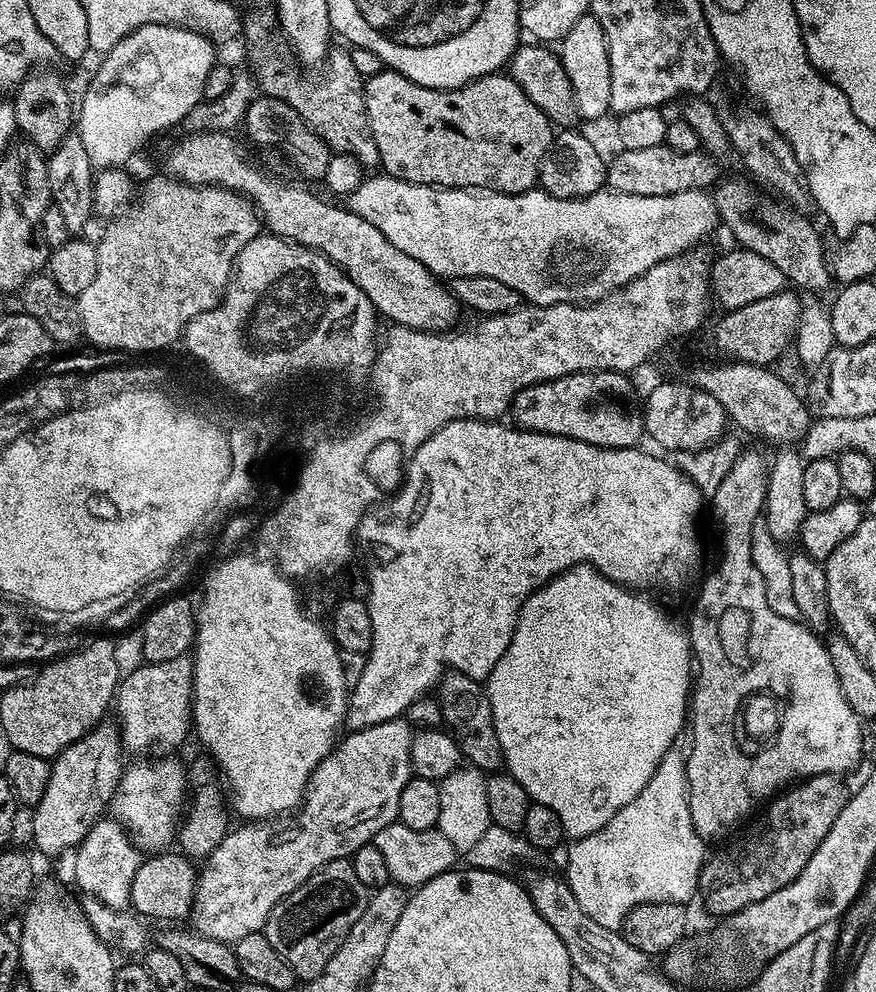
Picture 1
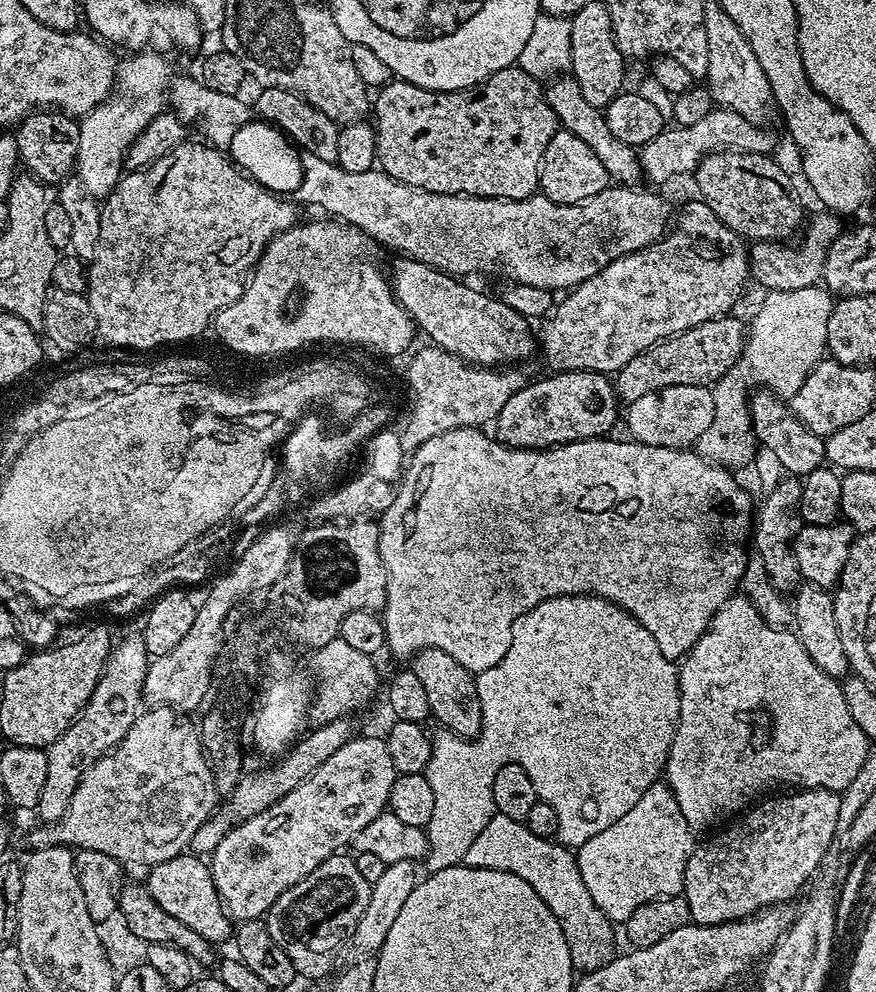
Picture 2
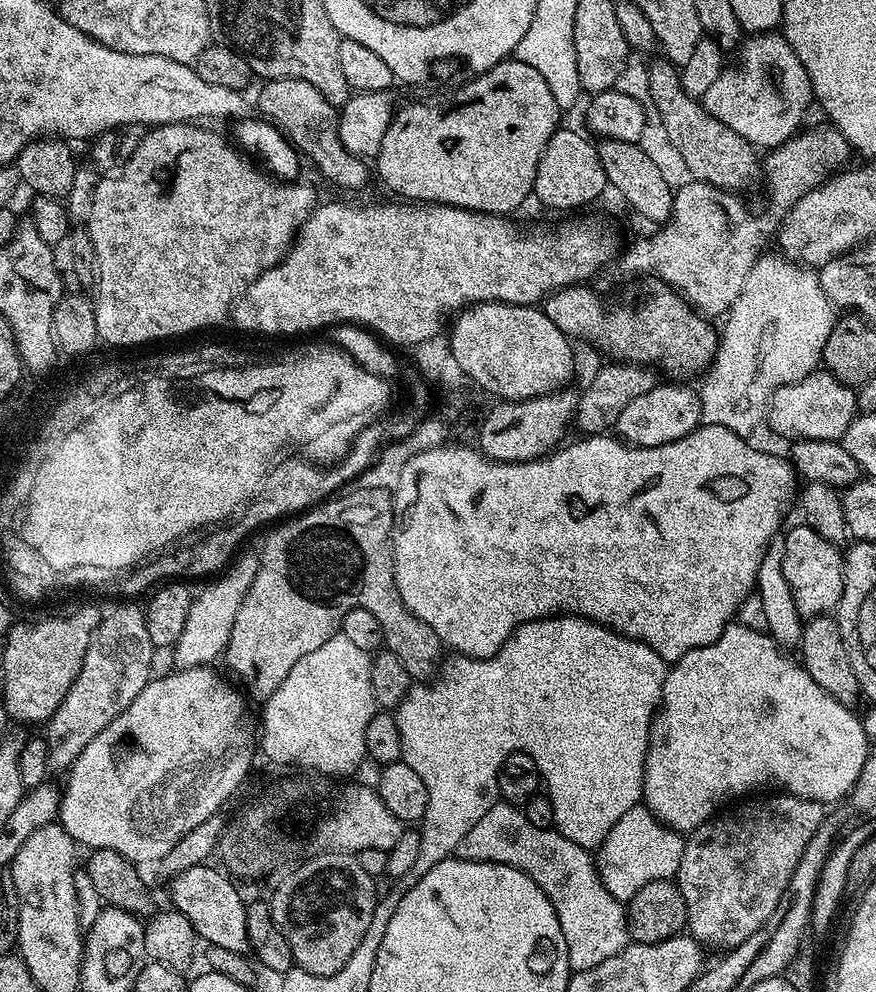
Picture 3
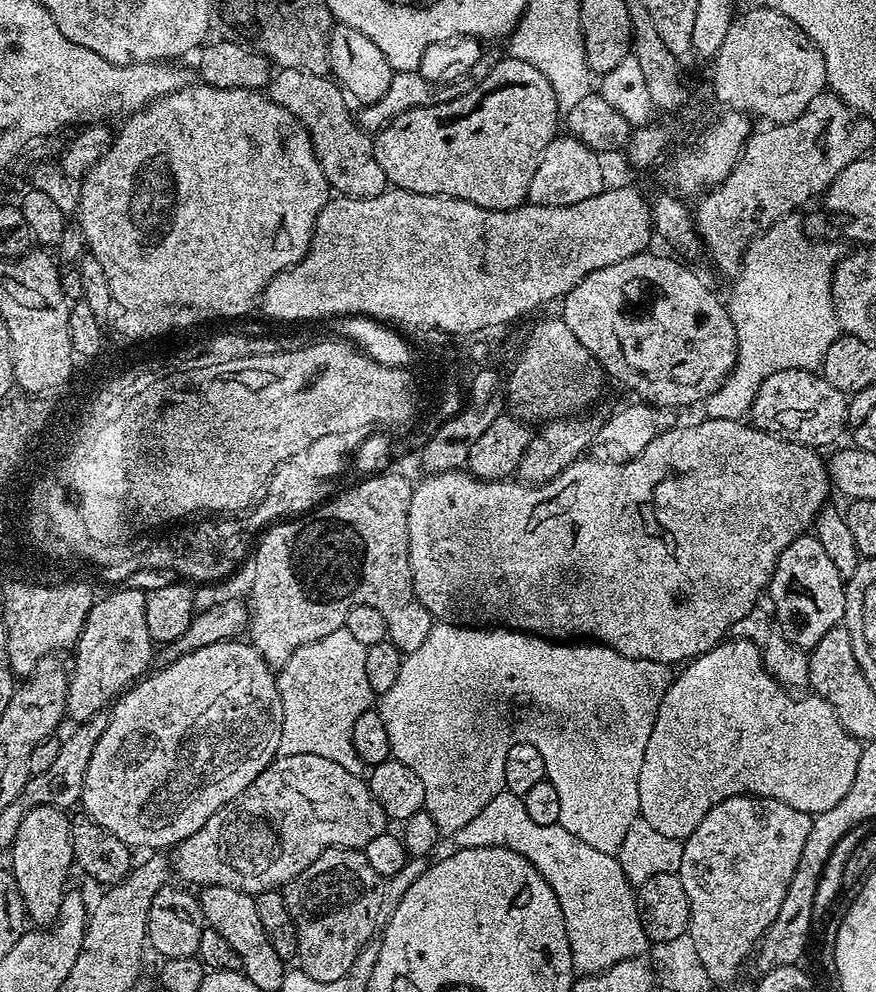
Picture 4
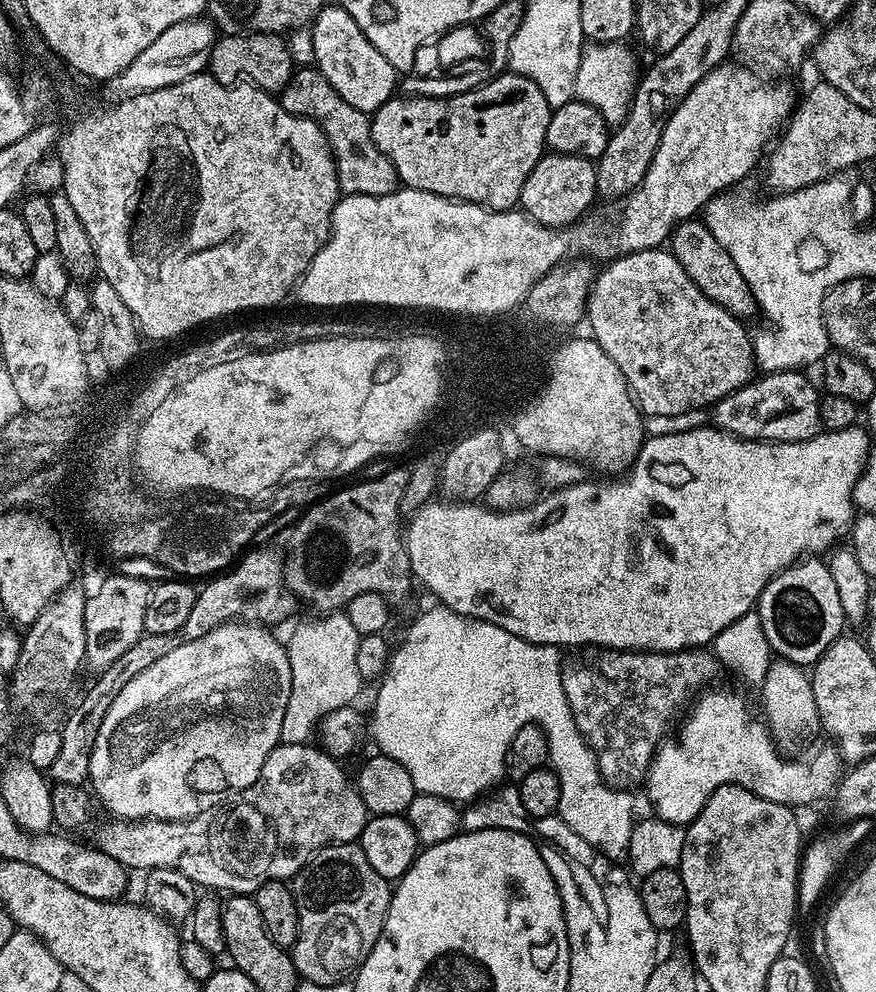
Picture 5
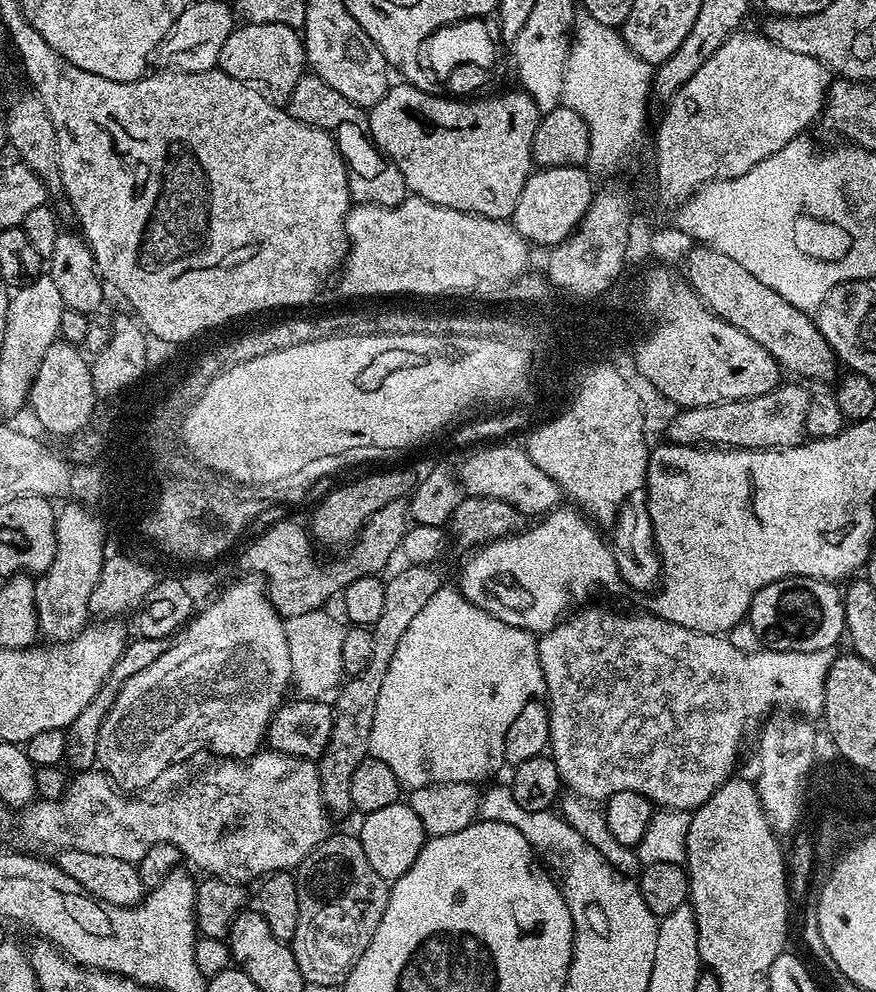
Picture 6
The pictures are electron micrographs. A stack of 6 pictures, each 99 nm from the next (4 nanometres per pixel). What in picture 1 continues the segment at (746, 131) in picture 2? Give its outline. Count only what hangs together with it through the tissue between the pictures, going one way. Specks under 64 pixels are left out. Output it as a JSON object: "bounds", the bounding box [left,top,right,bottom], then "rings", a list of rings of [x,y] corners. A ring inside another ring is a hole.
{"bounds":[607,146,720,196],"rings":[[[661,146],[649,150],[624,148],[616,157],[607,161],[607,187],[618,194],[642,194],[661,196],[662,194],[682,194],[686,190],[708,190],[717,183],[720,168],[711,155],[703,151],[678,153],[672,148]]]}

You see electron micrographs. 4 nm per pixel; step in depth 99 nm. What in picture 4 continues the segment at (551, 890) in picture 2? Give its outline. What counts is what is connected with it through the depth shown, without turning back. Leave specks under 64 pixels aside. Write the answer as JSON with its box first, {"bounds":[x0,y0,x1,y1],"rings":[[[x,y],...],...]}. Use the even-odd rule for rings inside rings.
{"bounds":[450,790,650,976],"rings":[[[505,790],[490,798],[490,802],[486,802],[486,806],[482,806],[482,810],[478,810],[478,814],[474,814],[474,818],[470,818],[466,826],[462,826],[462,830],[451,833],[450,840],[453,840],[456,848],[478,846],[509,848],[525,856],[535,866],[538,874],[546,878],[550,890],[554,890],[558,898],[558,906],[562,910],[570,942],[572,967],[577,973],[594,976],[623,960],[643,957],[649,951],[650,941],[642,930],[642,922],[638,918],[634,886],[622,874],[619,859],[613,853],[594,850],[594,846],[586,846],[582,838],[574,838],[574,834],[570,834],[570,830],[566,830],[560,823],[538,826],[538,822],[532,821],[530,814],[526,814],[523,799],[514,793]]]}

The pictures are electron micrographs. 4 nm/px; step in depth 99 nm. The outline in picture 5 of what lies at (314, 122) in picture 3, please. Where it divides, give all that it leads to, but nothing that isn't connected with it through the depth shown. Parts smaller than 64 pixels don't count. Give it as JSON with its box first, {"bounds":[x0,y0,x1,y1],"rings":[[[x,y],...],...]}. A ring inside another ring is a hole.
{"bounds":[278,67,396,196],"rings":[[[297,67],[278,99],[290,114],[319,123],[334,149],[341,193],[350,196],[385,196],[396,191],[396,171],[390,158],[386,158],[386,154],[382,154],[374,142],[369,113],[354,110],[350,102],[342,102],[338,90],[334,90],[334,86],[330,86],[330,82],[326,82],[326,78],[315,67]]]}

